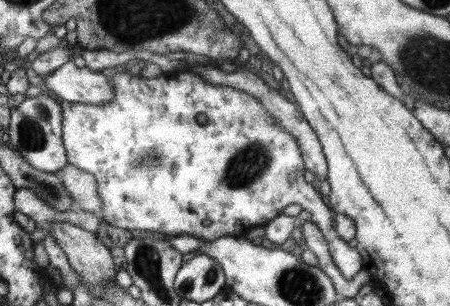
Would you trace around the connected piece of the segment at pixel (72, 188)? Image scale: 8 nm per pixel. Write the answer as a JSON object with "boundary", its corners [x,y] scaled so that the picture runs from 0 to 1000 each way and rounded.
{"boundary":[[[151,536],[129,572],[169,670],[189,690],[222,703],[229,660],[218,634],[213,585],[202,565]]]}

